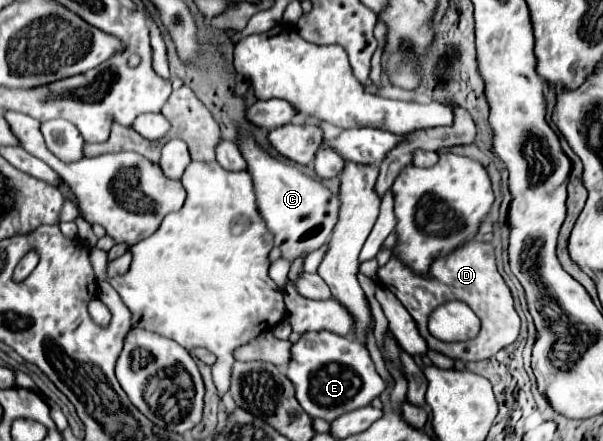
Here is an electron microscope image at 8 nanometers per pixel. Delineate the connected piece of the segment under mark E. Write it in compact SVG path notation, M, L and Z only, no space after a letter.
M307 332L293 344L287 378L295 384L301 408L311 418L321 418L329 424L341 414L371 404L371 400L387 388L385 380L375 370L367 346L331 332Z

